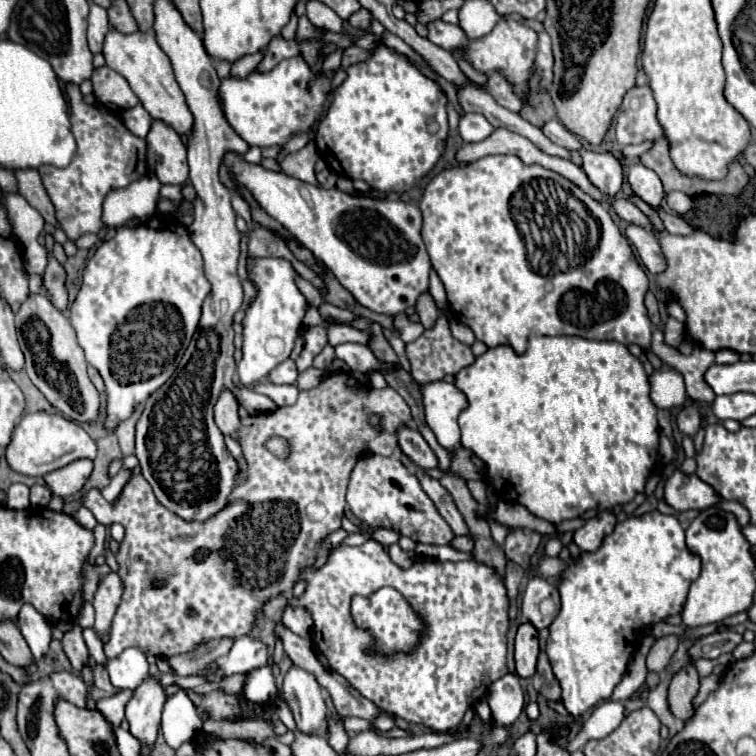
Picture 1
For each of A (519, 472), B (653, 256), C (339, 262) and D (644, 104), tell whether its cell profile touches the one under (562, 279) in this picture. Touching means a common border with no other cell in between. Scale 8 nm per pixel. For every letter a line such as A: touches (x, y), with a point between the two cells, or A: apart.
A: touches (555, 336)
B: touches (635, 253)
C: touches (422, 237)
D: apart

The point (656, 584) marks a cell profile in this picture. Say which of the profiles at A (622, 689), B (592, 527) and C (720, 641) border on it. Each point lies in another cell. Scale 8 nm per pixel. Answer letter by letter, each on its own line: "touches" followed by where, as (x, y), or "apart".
A: touches (621, 680)
B: touches (602, 541)
C: apart

